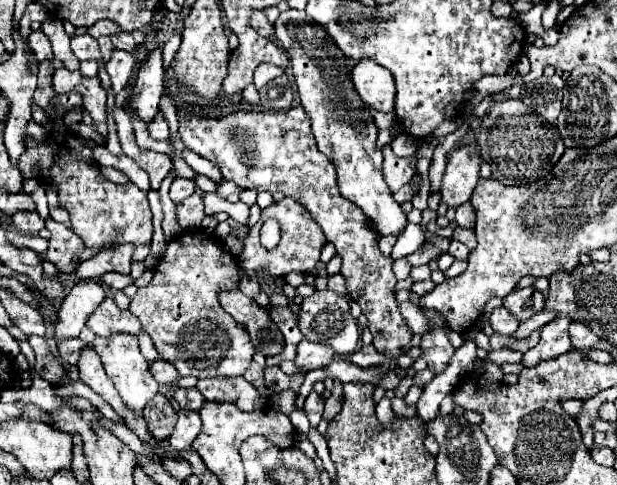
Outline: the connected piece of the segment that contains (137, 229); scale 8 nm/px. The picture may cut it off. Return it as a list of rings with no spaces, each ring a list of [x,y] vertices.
[[[69,128],[49,130],[45,142],[37,142],[25,134],[25,156],[21,156],[23,180],[29,180],[35,168],[39,168],[41,178],[57,190],[59,204],[69,212],[73,230],[87,248],[113,250],[115,242],[133,242],[135,246],[151,244],[153,224],[147,194],[135,184],[113,184],[105,180],[91,148]]]

